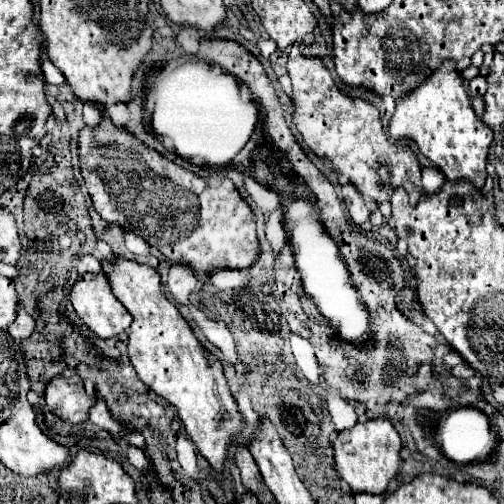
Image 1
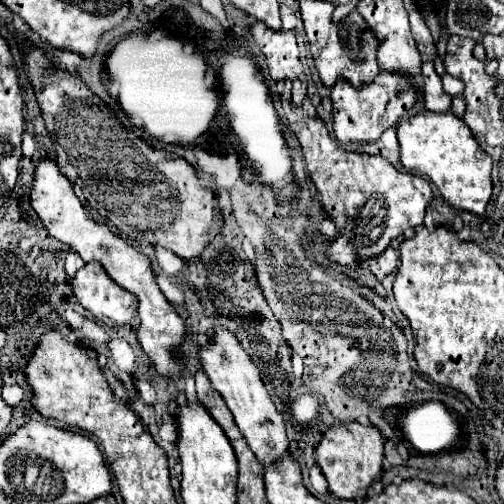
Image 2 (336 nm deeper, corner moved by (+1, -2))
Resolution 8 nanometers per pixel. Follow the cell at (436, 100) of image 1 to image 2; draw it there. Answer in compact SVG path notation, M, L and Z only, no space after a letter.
M423 110L409 120L397 124L397 138L401 146L401 164L407 170L417 170L429 176L439 188L447 204L473 214L483 214L491 198L491 160L483 160L485 150L473 140L469 128L453 112Z

